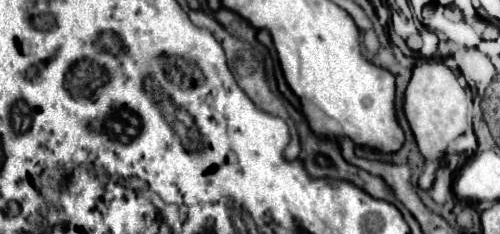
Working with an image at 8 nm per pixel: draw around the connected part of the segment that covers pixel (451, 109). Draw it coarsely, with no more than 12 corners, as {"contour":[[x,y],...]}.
{"contour":[[440,59],[414,71],[404,111],[426,167],[468,127],[466,91]]}

